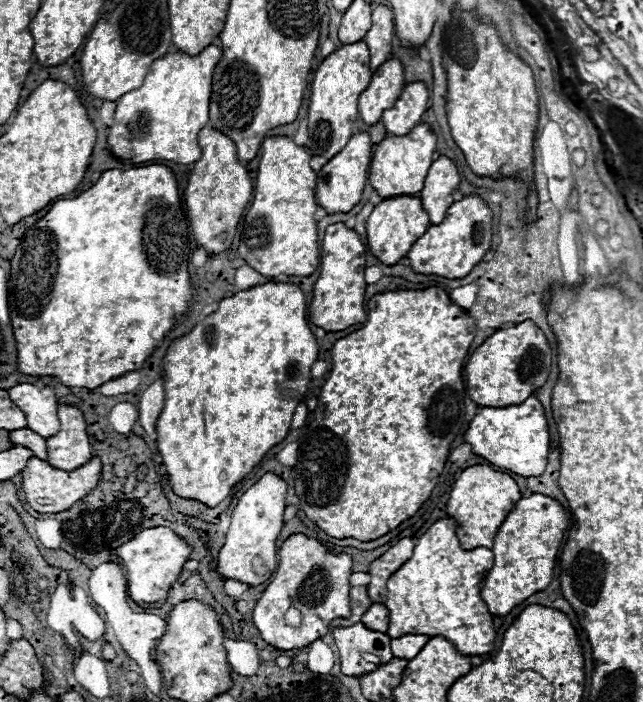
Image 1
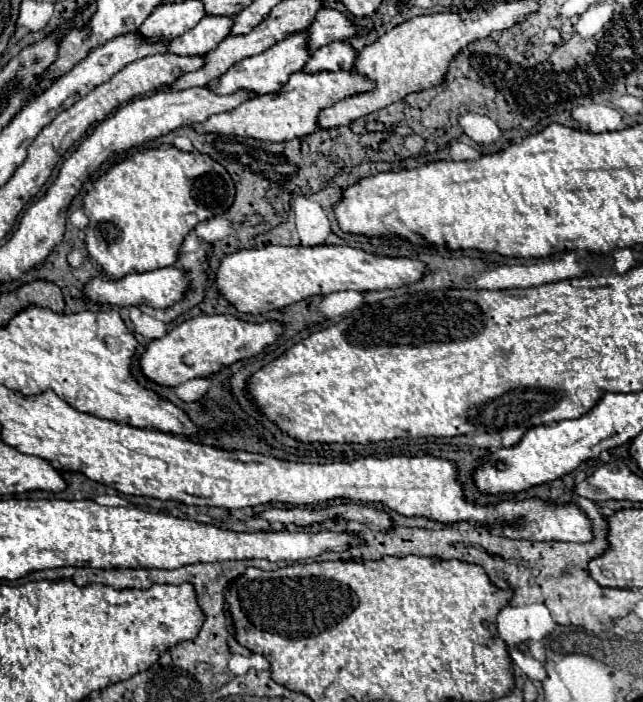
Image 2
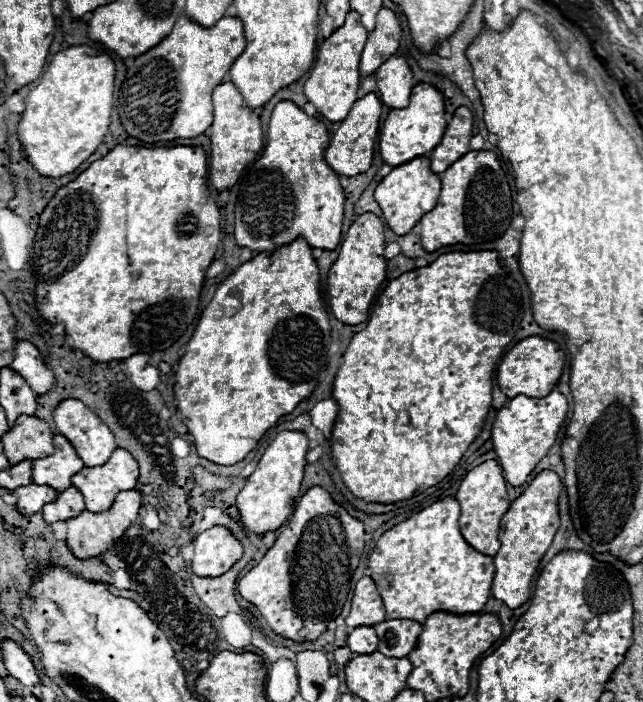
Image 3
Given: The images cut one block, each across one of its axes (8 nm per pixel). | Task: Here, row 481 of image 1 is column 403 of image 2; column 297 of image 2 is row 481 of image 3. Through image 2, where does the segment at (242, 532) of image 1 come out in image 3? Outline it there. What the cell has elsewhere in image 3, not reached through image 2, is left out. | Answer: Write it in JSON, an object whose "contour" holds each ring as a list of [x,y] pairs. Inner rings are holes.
{"contour":[[[284,430],[262,454],[256,470],[246,478],[244,488],[238,494],[236,506],[242,516],[242,524],[252,534],[266,534],[268,530],[280,528],[288,516],[294,512],[300,500],[300,484],[306,468],[306,452],[308,452],[308,436],[304,432]]]}

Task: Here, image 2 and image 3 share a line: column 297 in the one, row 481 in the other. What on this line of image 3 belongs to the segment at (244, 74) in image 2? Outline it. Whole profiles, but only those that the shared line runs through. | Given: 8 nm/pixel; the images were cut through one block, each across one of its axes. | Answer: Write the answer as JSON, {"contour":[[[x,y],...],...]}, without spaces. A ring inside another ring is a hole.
{"contour":[[[54,436],[54,454],[34,460],[32,482],[64,492],[72,486],[72,476],[84,468],[74,446],[64,436]]]}

